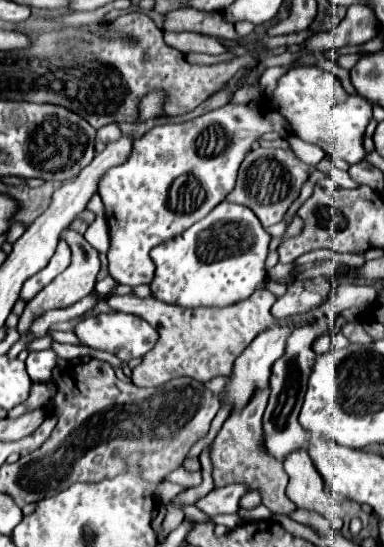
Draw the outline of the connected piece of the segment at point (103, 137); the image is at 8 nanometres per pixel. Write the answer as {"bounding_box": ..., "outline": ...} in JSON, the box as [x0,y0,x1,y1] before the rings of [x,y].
{"bounding_box":[97,123,121,143],"outline":[[[111,123],[111,125],[107,125],[107,127],[97,129],[97,139],[99,139],[99,141],[103,141],[103,143],[115,141],[115,139],[119,139],[119,135],[121,135],[121,129],[119,129],[115,123]]]}

